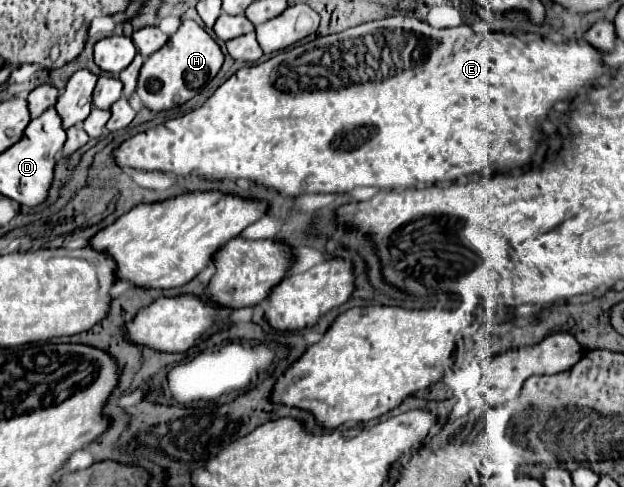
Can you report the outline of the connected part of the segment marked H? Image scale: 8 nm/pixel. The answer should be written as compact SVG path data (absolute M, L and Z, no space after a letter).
M184 20L180 28L168 38L164 48L146 58L140 70L136 94L140 96L144 106L150 108L152 112L170 110L196 96L202 90L202 86L218 74L222 62L224 54L220 46L212 40L212 36L204 28L200 28L194 20Z

